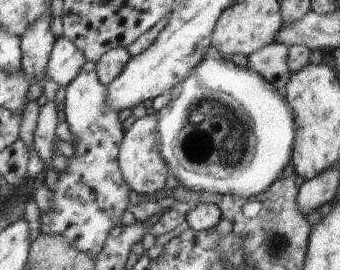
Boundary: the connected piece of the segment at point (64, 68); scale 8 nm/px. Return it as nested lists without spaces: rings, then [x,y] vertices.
[[[56,37],[52,51],[49,55],[49,62],[47,63],[47,78],[54,80],[59,87],[66,87],[74,81],[83,65],[87,62],[84,54],[74,45],[69,39],[64,37]]]

